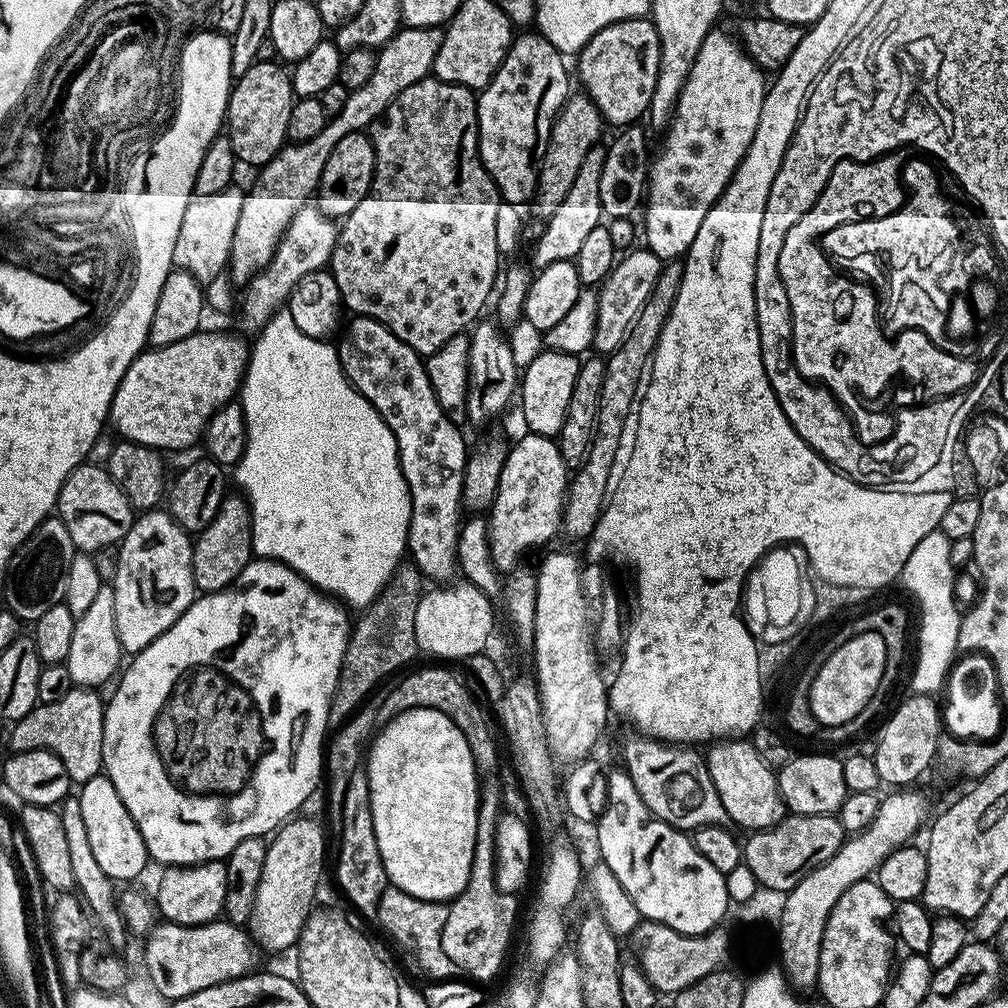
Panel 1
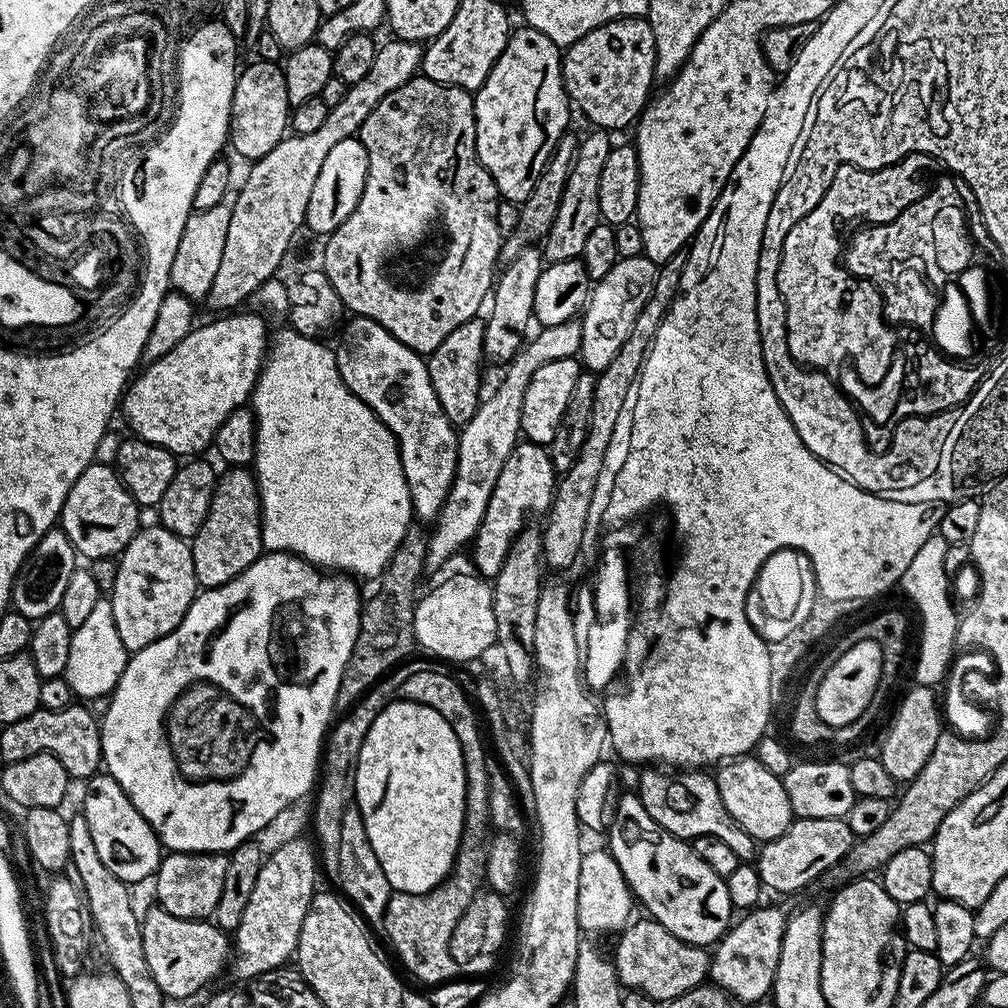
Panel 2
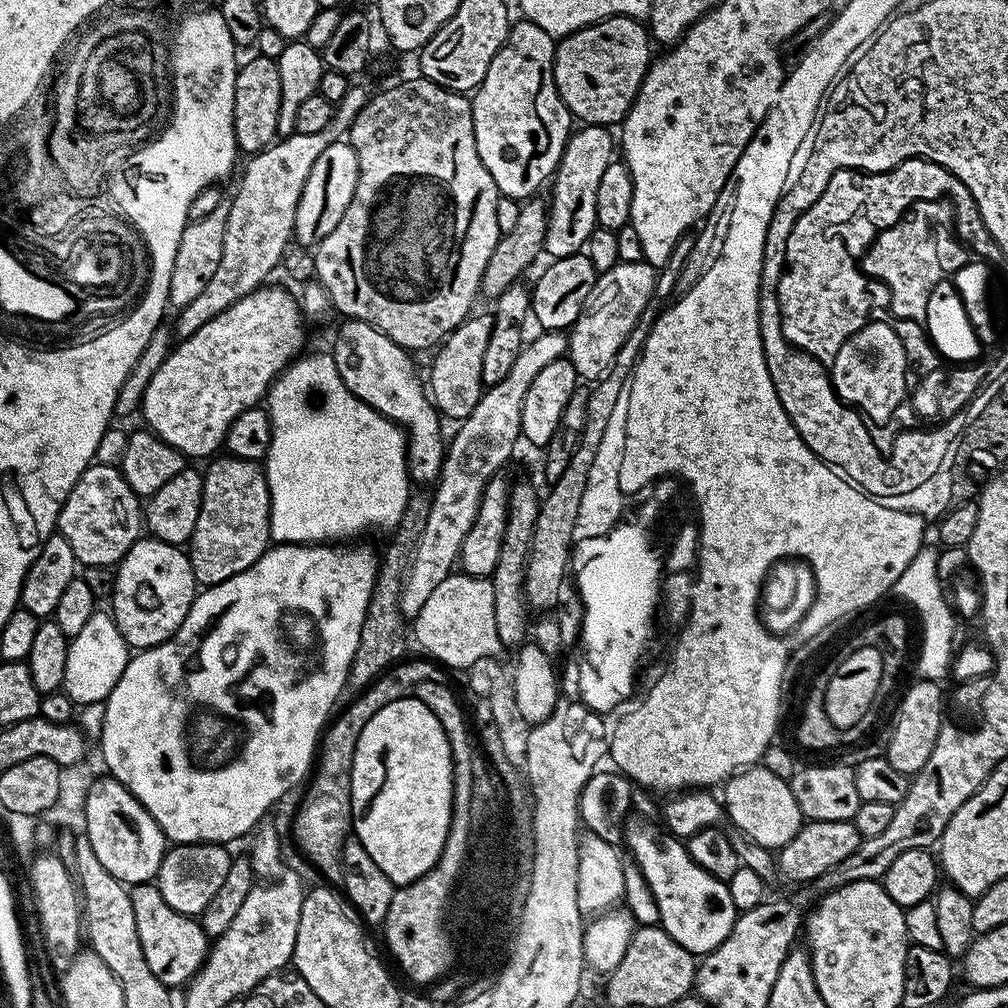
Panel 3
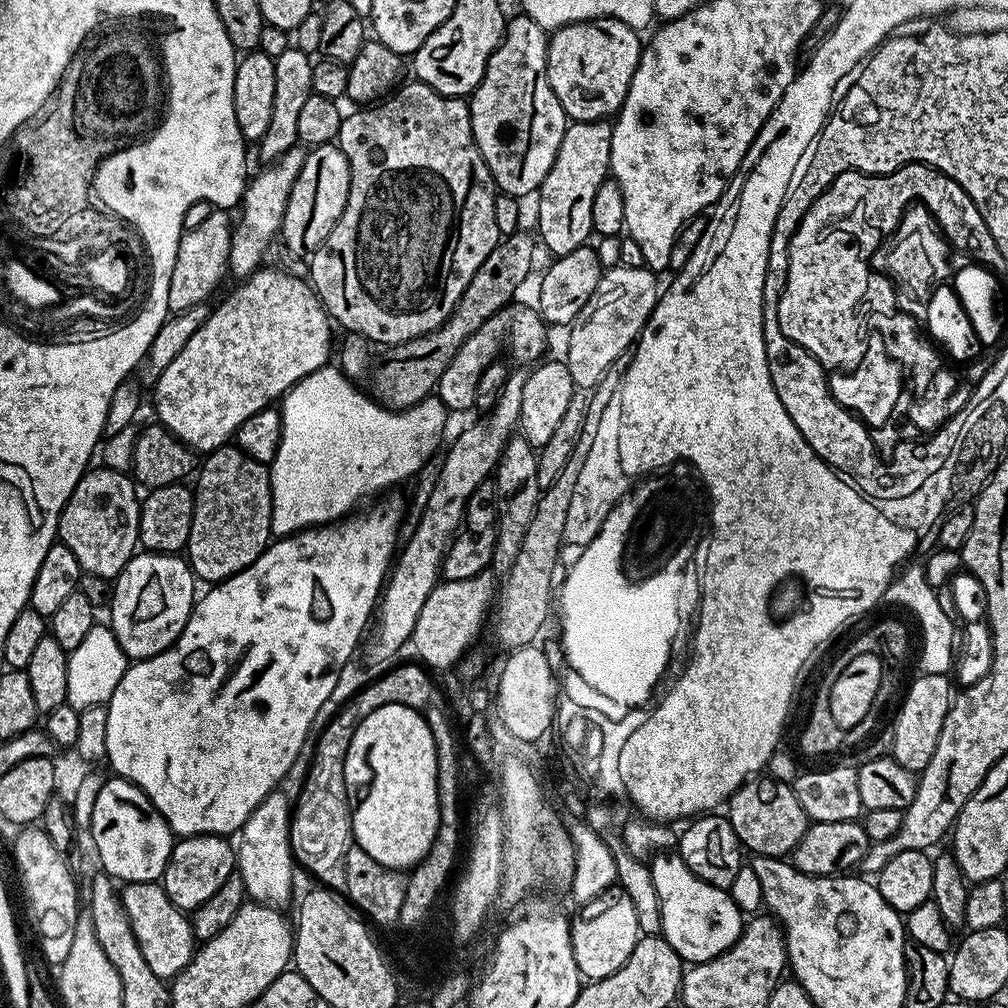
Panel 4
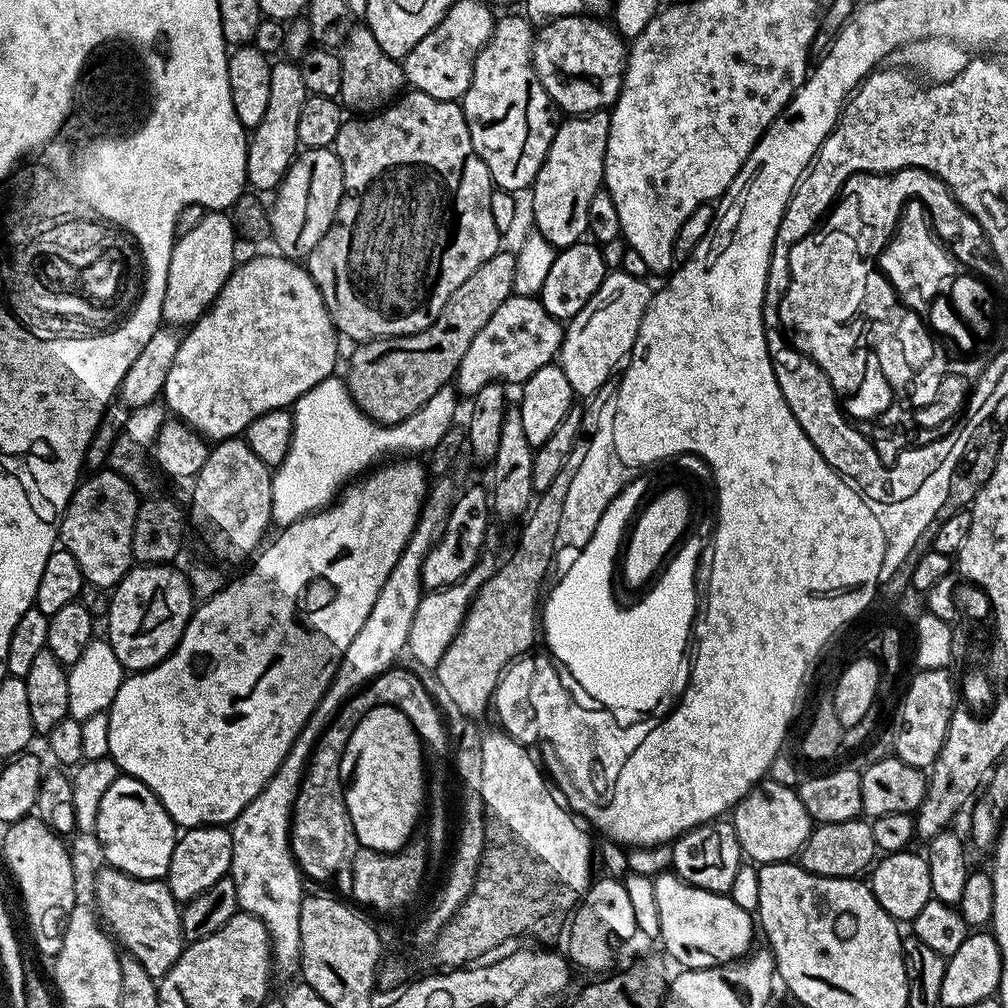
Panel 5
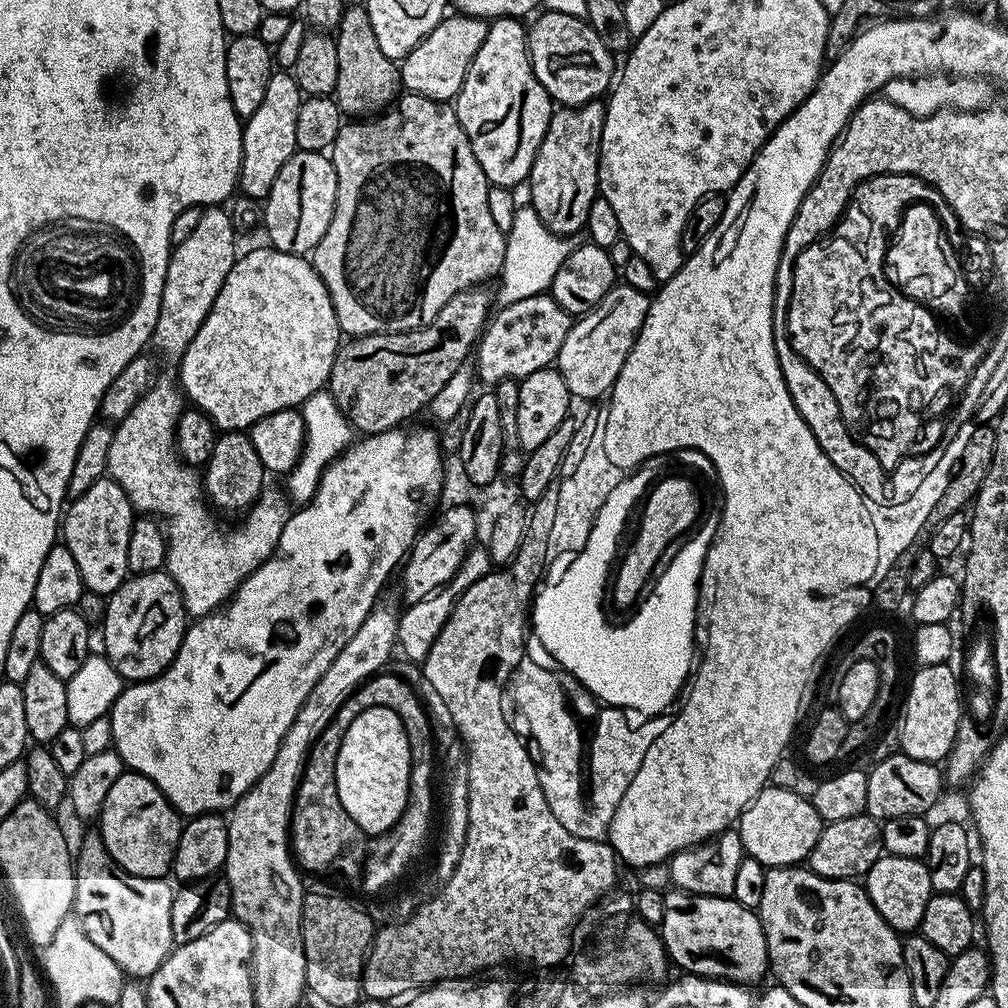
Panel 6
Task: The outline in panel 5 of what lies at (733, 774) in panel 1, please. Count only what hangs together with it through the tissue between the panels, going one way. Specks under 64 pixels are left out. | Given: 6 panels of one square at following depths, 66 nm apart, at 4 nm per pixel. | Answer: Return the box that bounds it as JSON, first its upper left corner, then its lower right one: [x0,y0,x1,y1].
[730,778,814,865]

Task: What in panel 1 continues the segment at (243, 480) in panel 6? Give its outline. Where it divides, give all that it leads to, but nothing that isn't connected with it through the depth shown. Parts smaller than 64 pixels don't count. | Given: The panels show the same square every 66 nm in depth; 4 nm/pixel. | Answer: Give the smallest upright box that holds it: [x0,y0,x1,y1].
[192,495,254,594]

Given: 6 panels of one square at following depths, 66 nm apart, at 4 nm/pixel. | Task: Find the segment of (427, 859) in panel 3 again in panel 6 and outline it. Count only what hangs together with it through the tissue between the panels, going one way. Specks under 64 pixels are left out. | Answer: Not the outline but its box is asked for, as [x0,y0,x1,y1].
[336,717,411,837]

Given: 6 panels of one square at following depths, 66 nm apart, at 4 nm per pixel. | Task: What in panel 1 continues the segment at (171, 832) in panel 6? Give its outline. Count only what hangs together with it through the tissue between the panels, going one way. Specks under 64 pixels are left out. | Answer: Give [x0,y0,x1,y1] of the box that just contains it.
[78,775,150,882]

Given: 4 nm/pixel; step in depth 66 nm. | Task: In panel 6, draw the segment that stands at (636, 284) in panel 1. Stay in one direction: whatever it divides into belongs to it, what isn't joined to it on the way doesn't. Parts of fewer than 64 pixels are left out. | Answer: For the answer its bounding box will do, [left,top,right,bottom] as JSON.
[555,282,650,400]

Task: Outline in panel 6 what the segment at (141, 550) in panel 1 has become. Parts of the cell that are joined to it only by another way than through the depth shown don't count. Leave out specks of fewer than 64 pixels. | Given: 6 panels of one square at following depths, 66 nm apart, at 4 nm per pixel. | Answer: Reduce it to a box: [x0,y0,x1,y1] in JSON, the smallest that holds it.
[102,571,185,681]

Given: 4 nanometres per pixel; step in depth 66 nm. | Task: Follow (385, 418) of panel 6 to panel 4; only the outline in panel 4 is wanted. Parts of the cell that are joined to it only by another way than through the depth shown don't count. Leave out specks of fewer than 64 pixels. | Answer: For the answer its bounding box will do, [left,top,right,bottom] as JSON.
[370,230,537,410]

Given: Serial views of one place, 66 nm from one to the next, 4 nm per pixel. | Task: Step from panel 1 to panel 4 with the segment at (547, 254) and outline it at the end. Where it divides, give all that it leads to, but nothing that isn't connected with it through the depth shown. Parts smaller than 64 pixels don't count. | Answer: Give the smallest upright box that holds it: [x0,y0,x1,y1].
[536,122,612,257]

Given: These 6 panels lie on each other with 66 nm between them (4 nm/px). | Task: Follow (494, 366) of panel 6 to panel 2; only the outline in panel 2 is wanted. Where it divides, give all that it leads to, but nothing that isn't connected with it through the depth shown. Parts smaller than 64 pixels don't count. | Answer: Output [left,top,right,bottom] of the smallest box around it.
[427,318,484,426]

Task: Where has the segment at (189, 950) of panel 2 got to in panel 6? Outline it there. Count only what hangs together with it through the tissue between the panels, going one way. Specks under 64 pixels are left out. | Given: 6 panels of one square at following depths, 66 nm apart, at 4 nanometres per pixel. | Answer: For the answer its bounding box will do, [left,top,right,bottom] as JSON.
[72,834,174,977]

